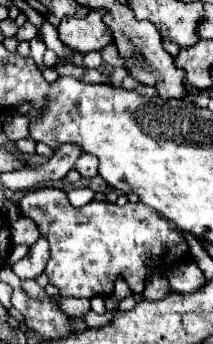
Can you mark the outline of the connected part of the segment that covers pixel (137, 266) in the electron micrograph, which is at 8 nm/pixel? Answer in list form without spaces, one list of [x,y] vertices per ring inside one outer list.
[[[39,187],[23,195],[19,211],[23,217],[29,217],[39,225],[41,235],[51,245],[45,275],[49,277],[49,283],[59,289],[61,297],[109,297],[119,275],[125,277],[133,293],[141,293],[145,275],[151,267],[159,263],[171,265],[189,253],[183,235],[171,229],[157,217],[157,211],[143,203],[127,203],[125,207],[119,207],[113,203],[93,201],[85,207],[73,207],[67,199],[67,191],[57,187]]]

